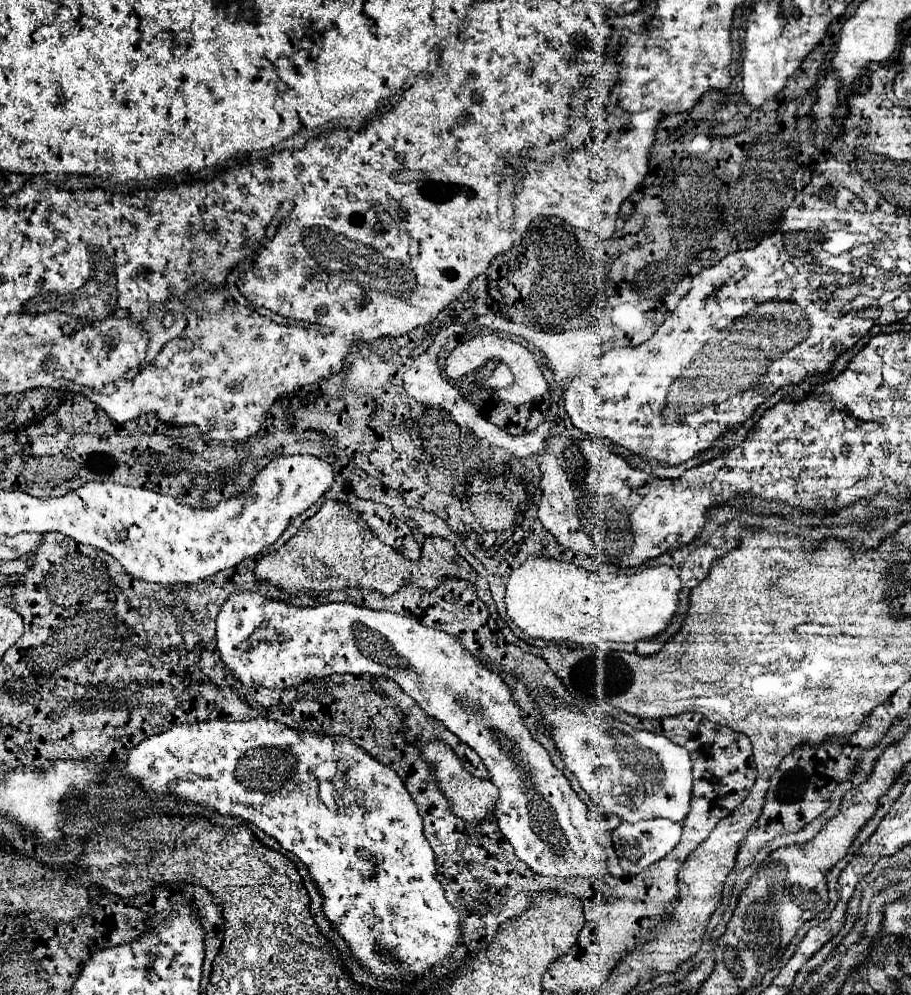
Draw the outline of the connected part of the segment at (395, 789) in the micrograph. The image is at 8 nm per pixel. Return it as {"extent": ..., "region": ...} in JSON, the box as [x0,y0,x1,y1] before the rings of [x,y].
{"extent":[127,719,461,979],"region":[[[247,719],[247,721],[207,721],[207,723],[193,723],[193,725],[173,725],[165,733],[147,737],[143,743],[139,743],[135,749],[129,751],[127,757],[127,779],[137,779],[143,789],[151,795],[163,795],[173,793],[183,799],[191,799],[193,803],[209,805],[217,809],[219,813],[235,815],[241,819],[247,819],[255,823],[259,829],[263,829],[267,835],[277,839],[283,849],[295,853],[307,867],[315,883],[319,885],[325,901],[323,911],[325,917],[333,923],[333,927],[343,935],[343,939],[349,943],[353,957],[371,973],[377,977],[391,977],[391,979],[411,979],[421,977],[431,967],[447,961],[451,957],[451,949],[457,943],[461,929],[459,929],[459,911],[445,899],[443,887],[435,879],[435,855],[423,835],[423,821],[417,813],[415,801],[407,793],[403,781],[391,767],[385,763],[379,763],[373,755],[363,751],[359,745],[351,743],[351,739],[345,739],[345,735],[319,735],[315,731],[295,731],[283,723],[275,723],[271,719]]]}

